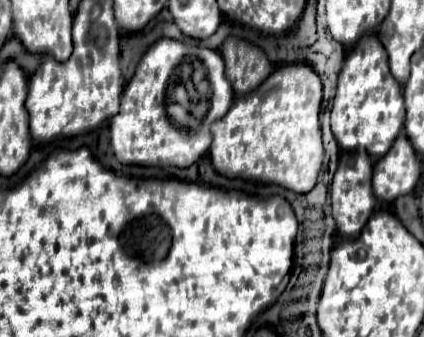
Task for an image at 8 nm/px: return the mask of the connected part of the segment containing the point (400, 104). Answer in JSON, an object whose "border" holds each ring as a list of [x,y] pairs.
{"border":[[[363,35],[353,51],[347,51],[345,67],[341,69],[337,95],[331,109],[331,131],[345,151],[367,151],[381,159],[395,143],[405,121],[403,87],[393,79],[387,63],[387,51],[375,35]]]}

